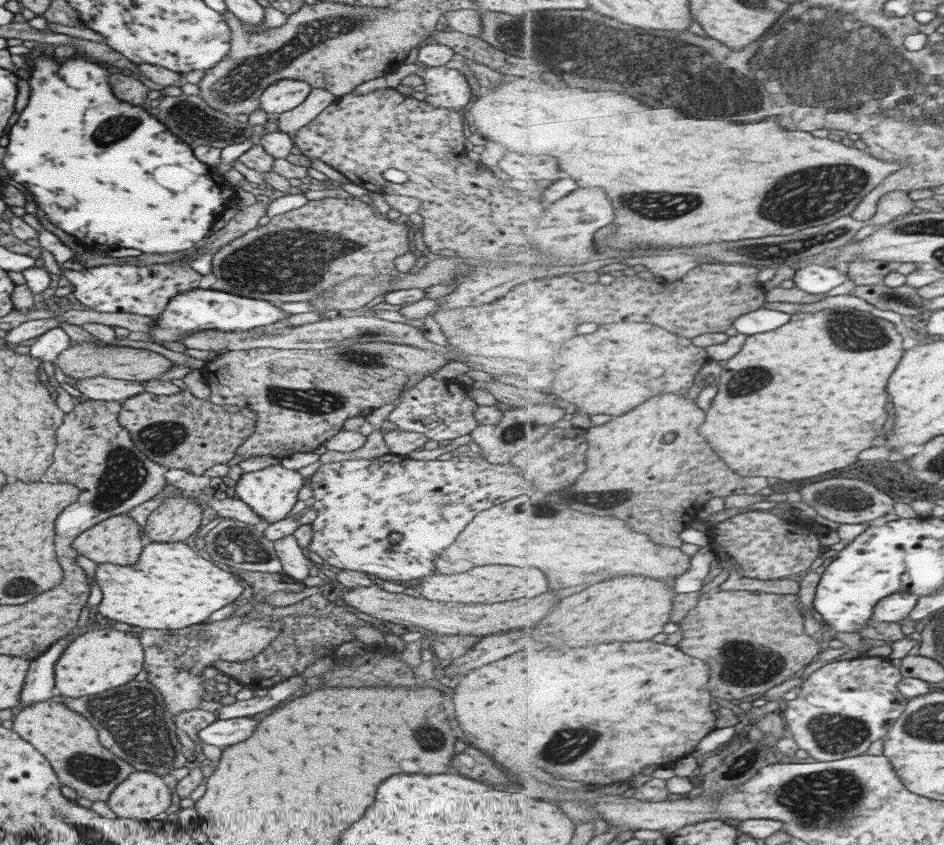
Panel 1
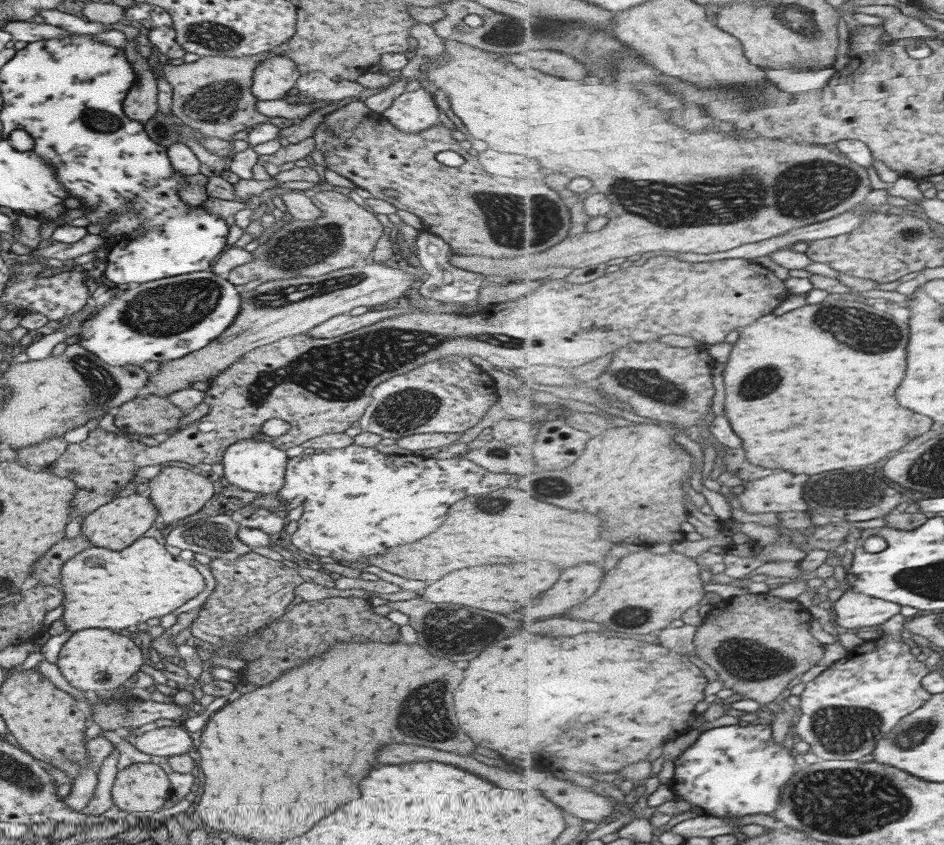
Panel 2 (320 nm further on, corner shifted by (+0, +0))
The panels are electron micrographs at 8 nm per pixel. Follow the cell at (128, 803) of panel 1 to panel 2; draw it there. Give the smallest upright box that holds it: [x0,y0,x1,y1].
[110,762,168,816]

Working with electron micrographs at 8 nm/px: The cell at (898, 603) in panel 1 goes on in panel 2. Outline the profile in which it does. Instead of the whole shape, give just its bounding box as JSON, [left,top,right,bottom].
[833,582,901,631]

